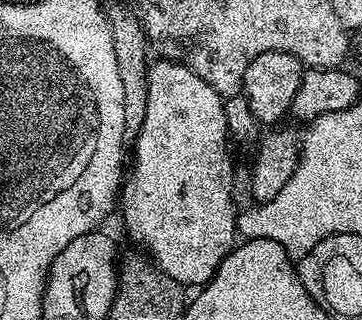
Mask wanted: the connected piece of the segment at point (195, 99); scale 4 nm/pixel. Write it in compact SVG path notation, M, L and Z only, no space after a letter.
M159 58L158 63L151 62L148 70L150 72L150 84L148 85L148 111L144 113L144 125L140 125L140 133L138 138L133 140L132 147L134 147L134 168L129 168L128 174L125 176L124 182L120 188L120 211L122 207L122 219L126 222L126 231L135 239L138 243L147 243L150 246L148 255L153 262L158 264L158 268L164 273L168 273L168 277L175 279L177 283L183 285L189 285L191 283L194 289L201 288L203 285L209 283L210 279L216 273L218 266L224 261L224 257L230 254L236 246L236 232L238 230L238 220L236 218L236 210L234 211L234 159L230 156L230 143L231 140L228 138L228 132L226 130L226 104L223 96L216 93L216 89L212 89L212 85L208 85L208 81L204 81L204 77L196 77L196 73L192 73L192 69L188 69L182 63L176 63L173 59Z

